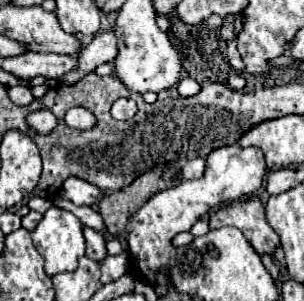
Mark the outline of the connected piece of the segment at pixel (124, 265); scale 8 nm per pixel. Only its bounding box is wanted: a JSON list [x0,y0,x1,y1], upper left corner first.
[100,249,132,283]

